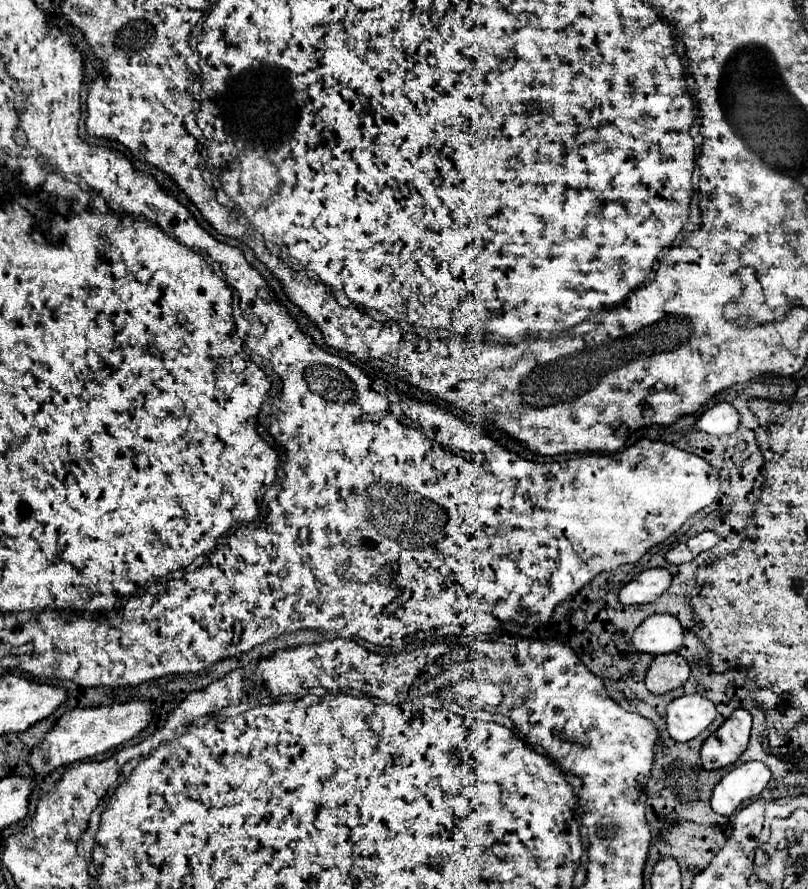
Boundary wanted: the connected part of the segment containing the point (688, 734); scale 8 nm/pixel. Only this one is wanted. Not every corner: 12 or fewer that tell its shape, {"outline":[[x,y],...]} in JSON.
{"outline":[[689,694],[667,706],[673,740],[699,736],[717,716],[711,700]]}

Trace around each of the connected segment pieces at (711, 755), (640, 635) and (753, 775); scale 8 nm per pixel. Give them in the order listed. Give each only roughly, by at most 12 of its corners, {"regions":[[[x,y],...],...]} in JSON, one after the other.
{"regions":[[[735,710],[701,748],[705,770],[731,766],[747,750],[751,714]],[[657,614],[633,634],[639,652],[677,652],[683,628],[677,618]],[[763,762],[733,768],[713,790],[713,812],[733,816],[765,790]]]}

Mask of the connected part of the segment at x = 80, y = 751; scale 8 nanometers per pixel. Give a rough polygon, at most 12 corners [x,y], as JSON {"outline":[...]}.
{"outline":[[151,702],[71,708],[27,764],[35,774],[99,756],[151,722]]}

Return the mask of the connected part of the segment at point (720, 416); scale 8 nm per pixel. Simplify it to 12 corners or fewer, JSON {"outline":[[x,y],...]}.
{"outline":[[729,402],[707,408],[695,422],[697,430],[723,436],[739,426]]}

